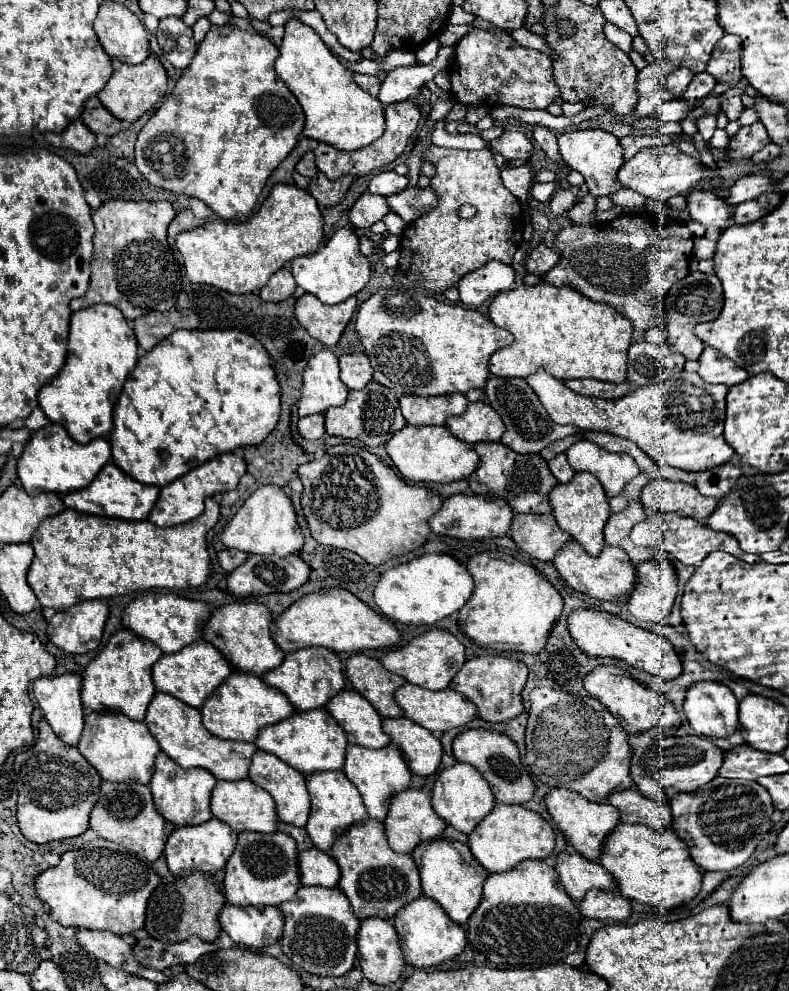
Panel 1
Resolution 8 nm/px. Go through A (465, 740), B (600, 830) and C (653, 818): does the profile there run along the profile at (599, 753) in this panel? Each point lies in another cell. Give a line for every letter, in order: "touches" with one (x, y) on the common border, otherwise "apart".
A: touches (528, 771)
B: touches (578, 793)
C: touches (619, 790)

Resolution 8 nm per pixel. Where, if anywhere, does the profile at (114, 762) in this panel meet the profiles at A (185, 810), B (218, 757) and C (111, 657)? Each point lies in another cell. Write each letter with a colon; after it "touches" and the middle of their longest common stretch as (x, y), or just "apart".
A: touches (153, 767)
B: touches (152, 735)
C: touches (120, 712)

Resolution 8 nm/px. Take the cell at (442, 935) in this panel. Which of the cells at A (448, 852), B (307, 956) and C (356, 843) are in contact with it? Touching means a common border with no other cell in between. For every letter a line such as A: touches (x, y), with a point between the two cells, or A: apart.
A: touches (442, 908)
B: apart
C: touches (405, 904)

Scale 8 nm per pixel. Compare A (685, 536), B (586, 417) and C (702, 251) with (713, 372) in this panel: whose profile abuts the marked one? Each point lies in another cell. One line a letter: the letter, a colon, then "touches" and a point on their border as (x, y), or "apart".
A: apart
B: touches (711, 384)
C: apart

